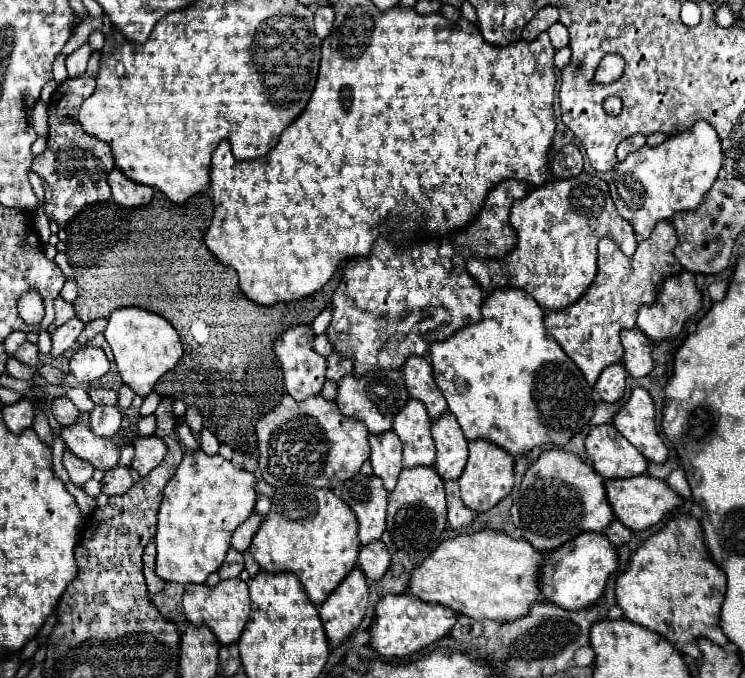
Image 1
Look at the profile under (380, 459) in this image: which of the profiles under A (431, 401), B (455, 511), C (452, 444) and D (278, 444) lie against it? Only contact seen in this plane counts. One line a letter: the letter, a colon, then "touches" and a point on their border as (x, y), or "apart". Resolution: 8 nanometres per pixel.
A: apart
B: apart
C: apart
D: touches (369, 447)

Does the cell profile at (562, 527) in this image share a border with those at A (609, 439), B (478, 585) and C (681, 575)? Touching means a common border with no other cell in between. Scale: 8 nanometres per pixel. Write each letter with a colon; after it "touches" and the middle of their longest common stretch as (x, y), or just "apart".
A: touches (594, 469)
B: touches (532, 545)
C: apart

